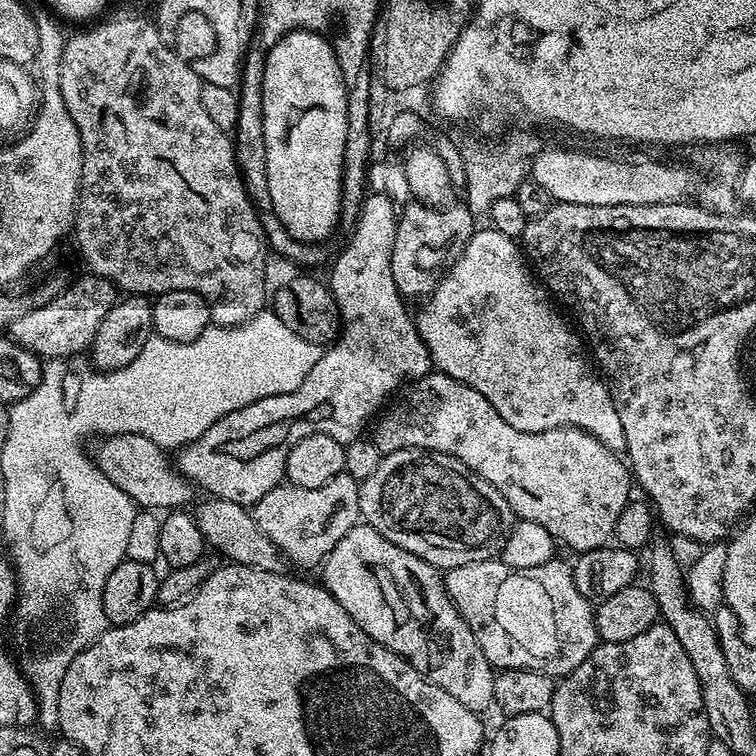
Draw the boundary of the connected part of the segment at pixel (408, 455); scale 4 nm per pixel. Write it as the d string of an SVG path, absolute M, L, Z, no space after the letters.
M399 448L397 452L387 453L378 470L374 470L370 478L359 481L359 486L363 523L378 530L378 534L394 542L394 546L402 546L402 550L441 570L499 557L514 523L512 507L486 478L474 474L474 470L458 458L425 448Z

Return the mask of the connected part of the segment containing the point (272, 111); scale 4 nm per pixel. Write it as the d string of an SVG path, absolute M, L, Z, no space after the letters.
M299 28L297 32L288 32L277 44L271 45L265 55L265 76L262 82L262 130L265 131L266 144L266 173L269 183L270 199L273 203L272 212L285 224L286 230L295 240L303 244L319 244L327 241L337 231L340 212L340 191L343 182L343 155L346 152L347 134L347 98L348 87L338 66L338 58L332 49L332 43L319 32L308 32L305 28Z

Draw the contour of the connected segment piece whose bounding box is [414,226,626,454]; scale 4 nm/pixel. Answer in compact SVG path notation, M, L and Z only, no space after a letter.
M484 226L473 231L470 242L466 242L466 250L462 250L462 254L453 262L452 267L440 277L440 283L432 291L431 296L421 303L424 305L421 306L420 313L418 311L415 313L414 319L422 342L426 342L426 350L430 354L435 371L444 372L450 378L478 390L478 394L482 394L482 398L486 398L486 402L490 402L490 406L494 406L494 410L498 410L498 414L502 418L506 418L506 422L510 422L510 426L514 426L514 430L541 432L555 428L580 428L583 432L588 432L594 438L598 438L598 442L605 444L611 452L623 453L626 446L626 434L622 434L622 422L618 419L618 410L610 398L607 383L598 375L597 369L594 367L581 337L574 331L573 325L571 323L568 325L552 309L551 303L553 304L553 301L550 299L549 293L534 279L533 269L522 251L521 245L513 237L499 232L497 228Z

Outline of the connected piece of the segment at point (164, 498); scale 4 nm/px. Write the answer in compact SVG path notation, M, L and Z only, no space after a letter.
M114 434L103 437L97 444L100 445L94 451L94 459L98 470L102 470L102 474L106 474L106 478L141 509L180 510L188 506L184 504L193 503L193 485L175 468L167 456L169 453L150 442L150 438L142 438L142 434Z

